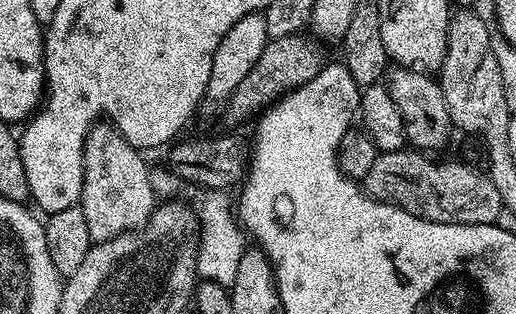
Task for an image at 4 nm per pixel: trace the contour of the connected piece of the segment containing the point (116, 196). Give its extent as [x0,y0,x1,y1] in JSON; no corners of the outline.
[79,122,155,241]

